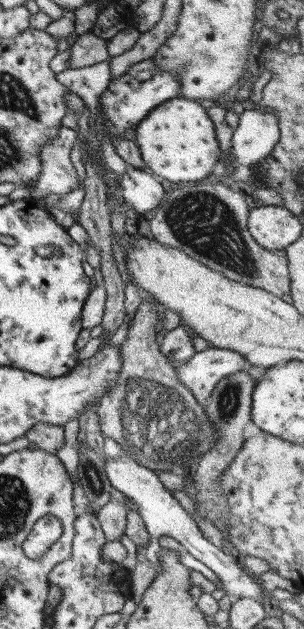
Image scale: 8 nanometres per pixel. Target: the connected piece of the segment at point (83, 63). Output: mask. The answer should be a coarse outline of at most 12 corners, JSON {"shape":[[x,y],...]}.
{"shape":[[85,31],[68,46],[67,69],[105,60],[107,40]]}

